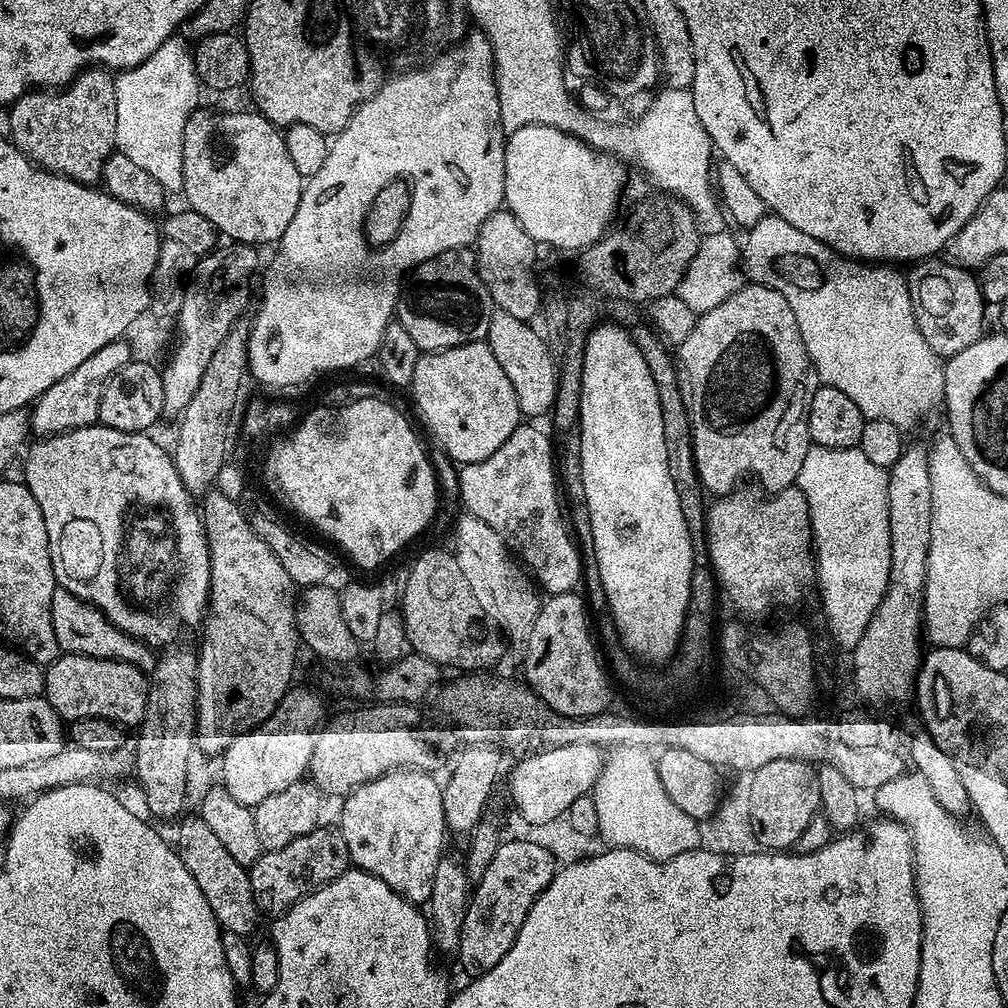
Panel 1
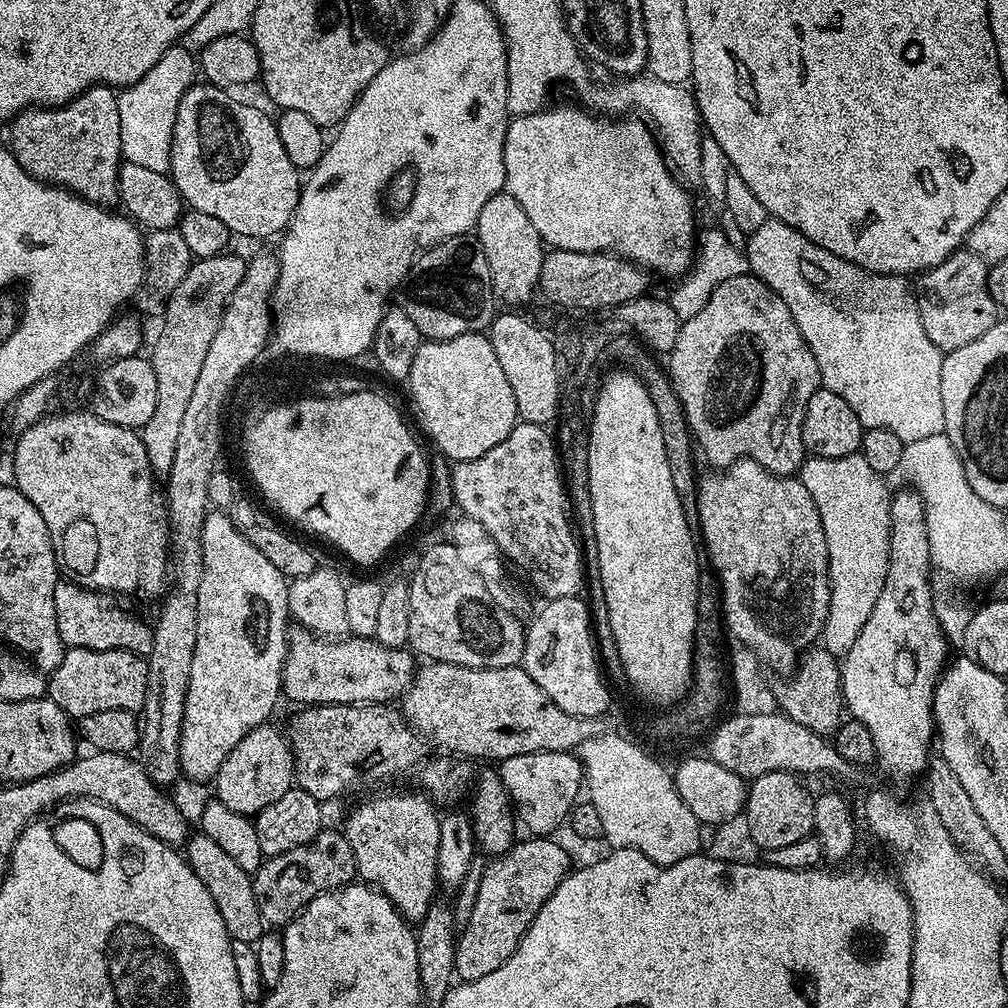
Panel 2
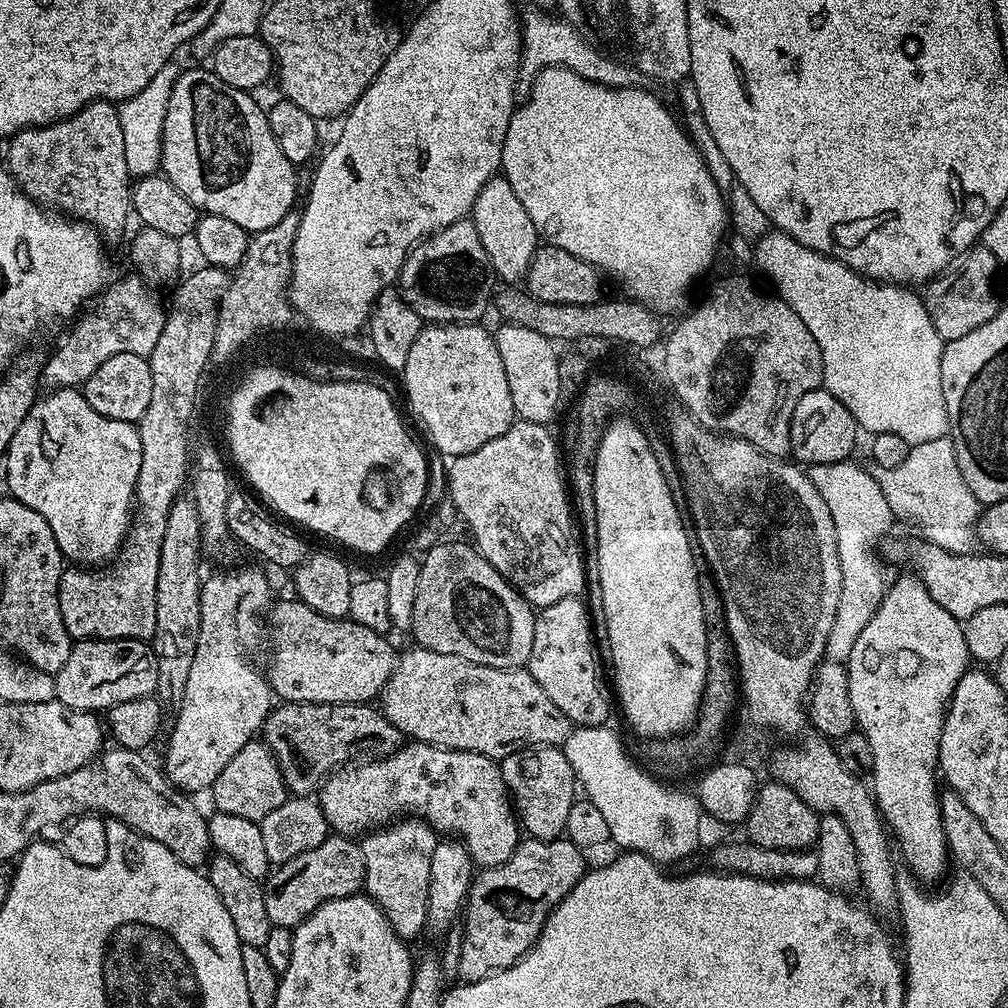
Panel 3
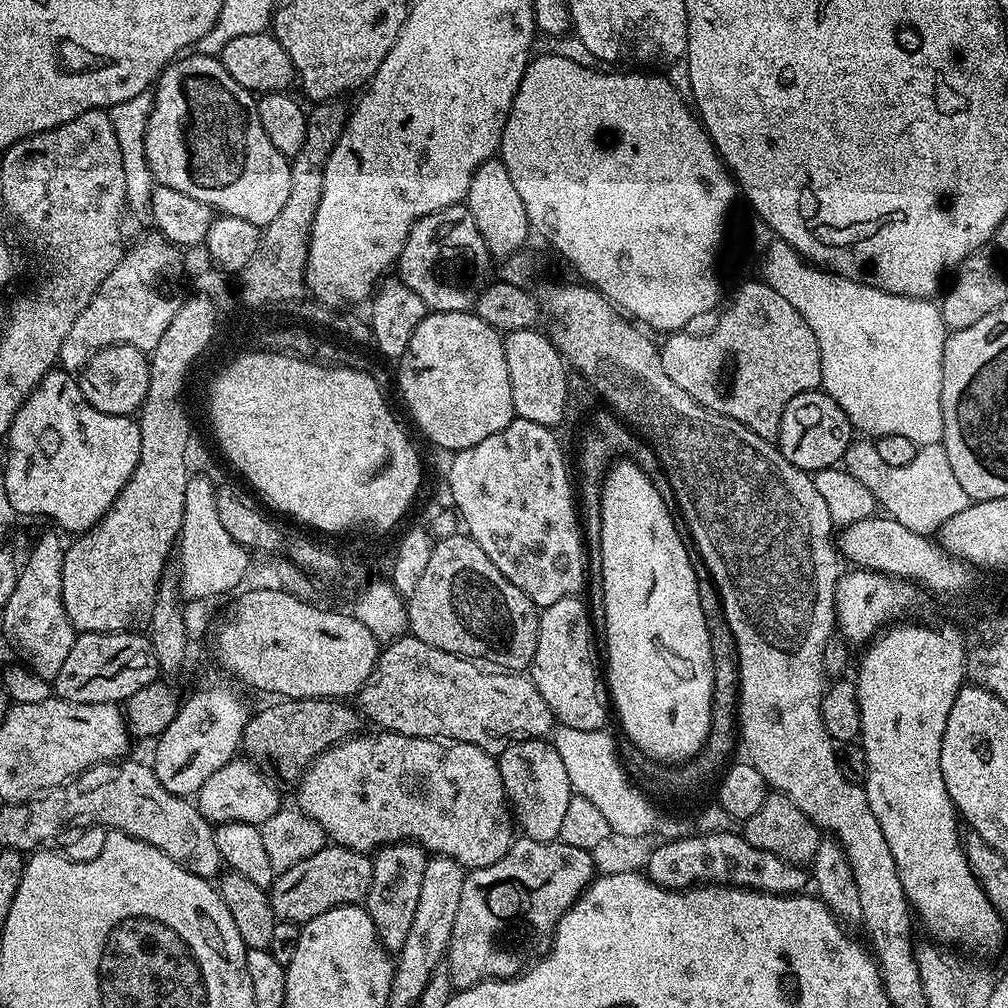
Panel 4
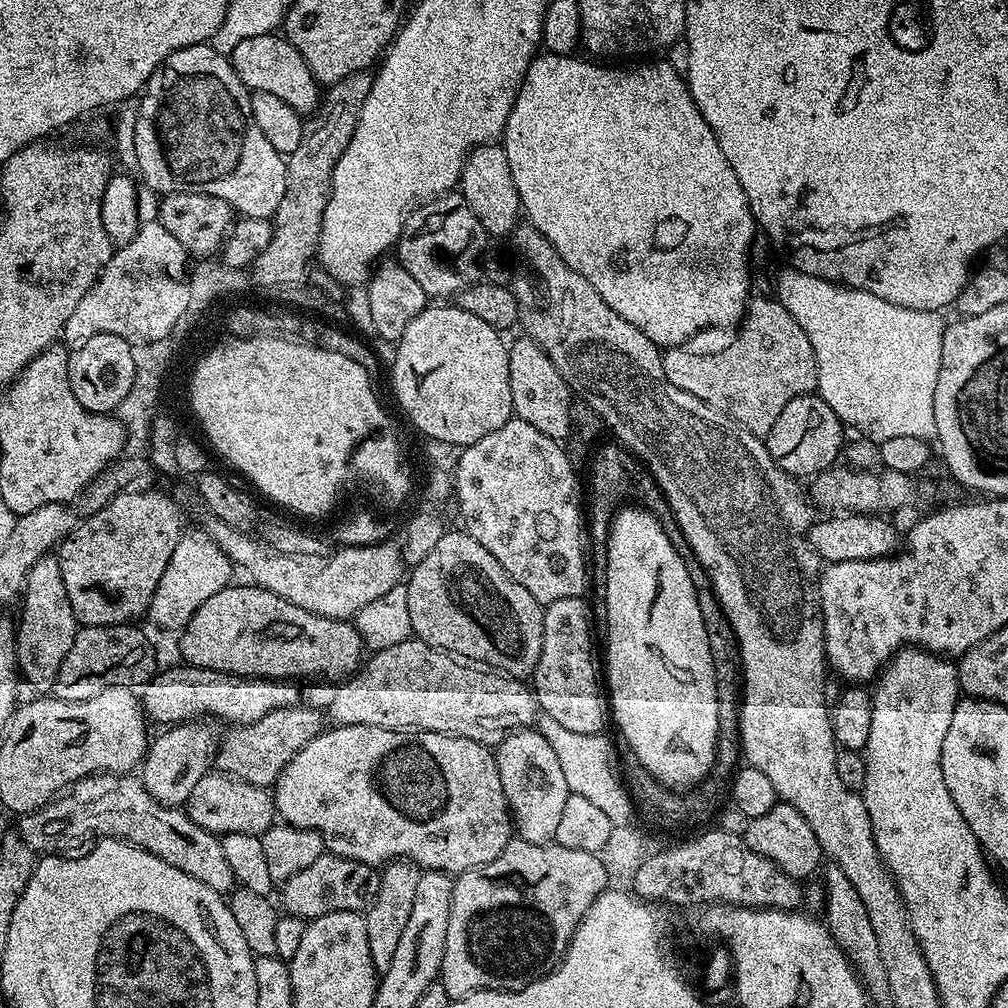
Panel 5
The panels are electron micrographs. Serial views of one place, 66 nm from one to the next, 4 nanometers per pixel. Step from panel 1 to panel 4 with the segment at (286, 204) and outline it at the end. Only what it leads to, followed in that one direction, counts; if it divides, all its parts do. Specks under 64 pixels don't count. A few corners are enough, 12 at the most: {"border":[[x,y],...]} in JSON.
{"border":[[215,56],[154,84],[153,181],[274,222],[289,157]]}

